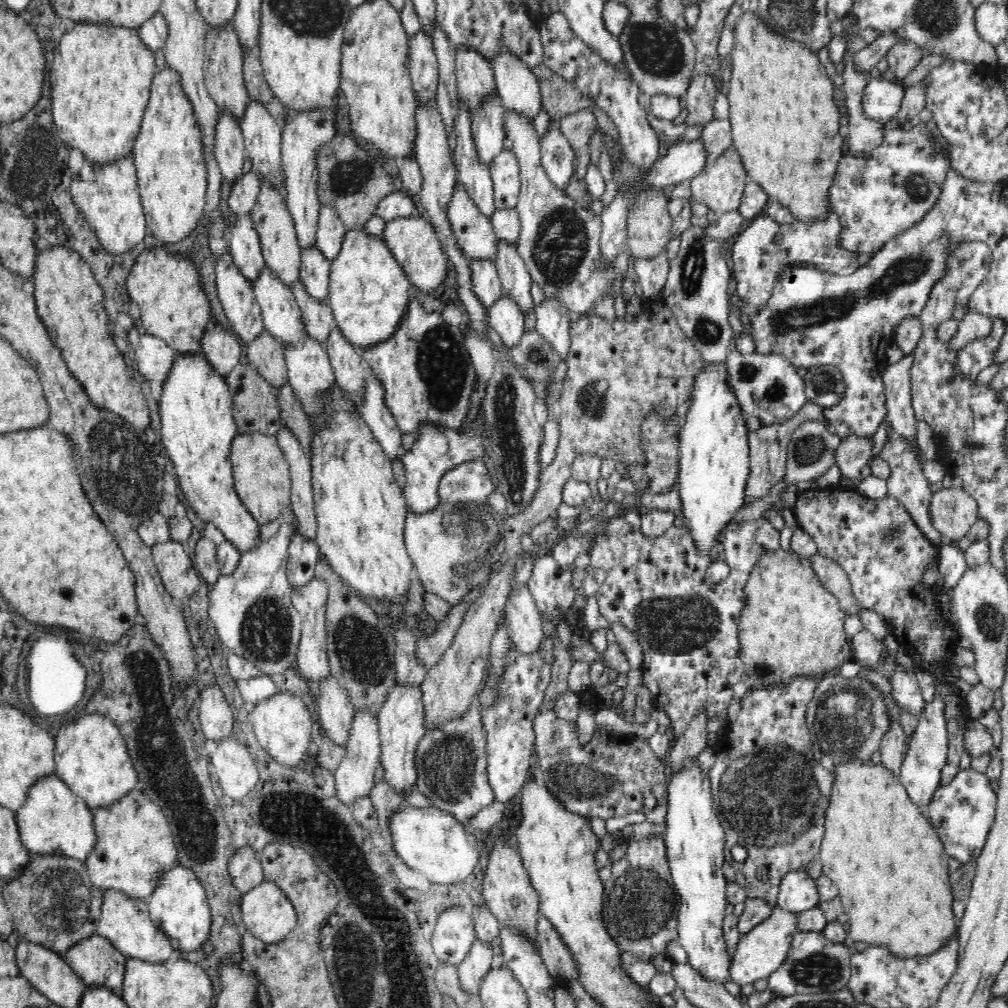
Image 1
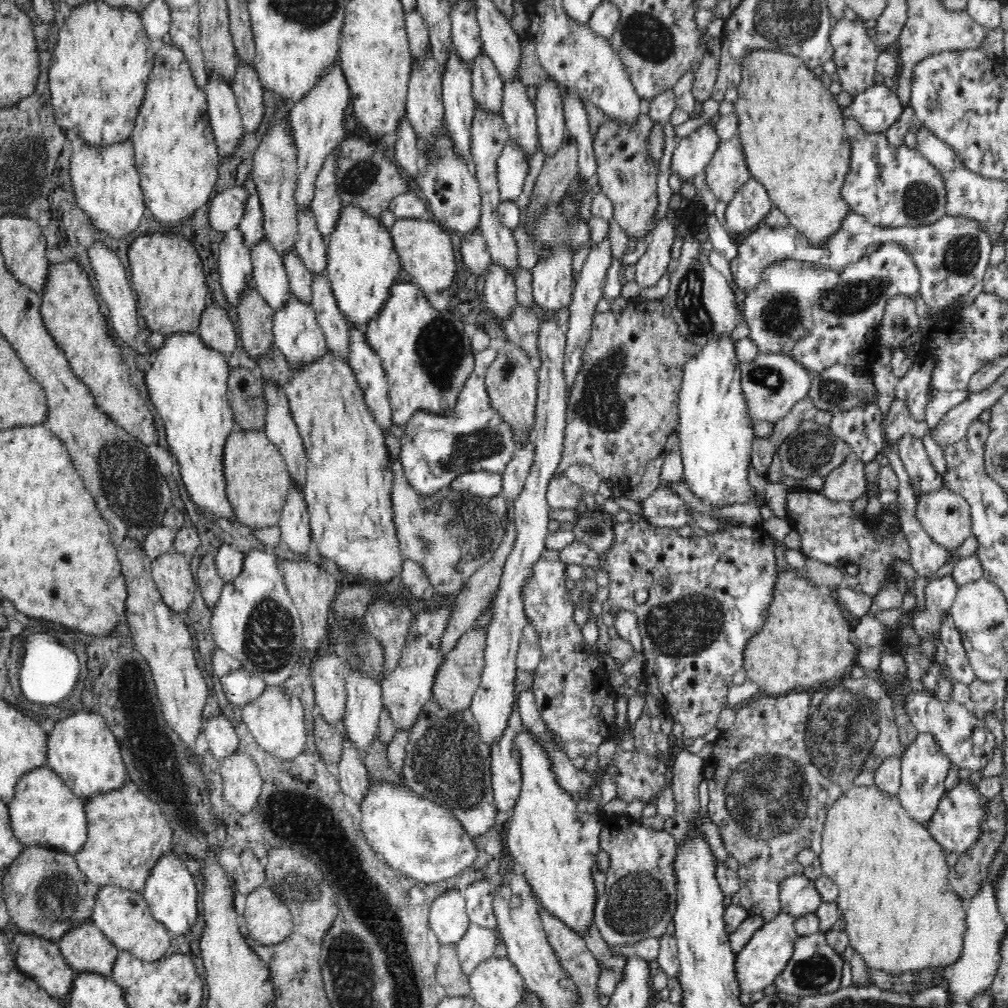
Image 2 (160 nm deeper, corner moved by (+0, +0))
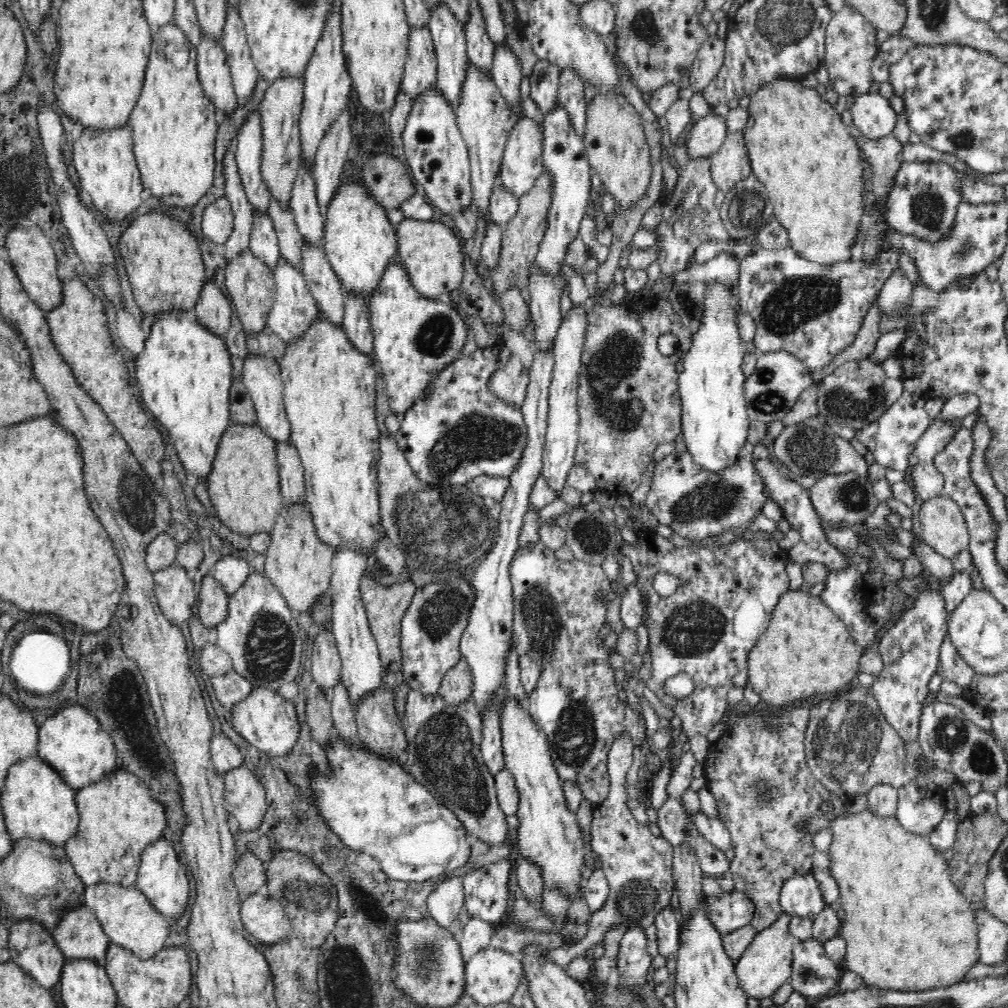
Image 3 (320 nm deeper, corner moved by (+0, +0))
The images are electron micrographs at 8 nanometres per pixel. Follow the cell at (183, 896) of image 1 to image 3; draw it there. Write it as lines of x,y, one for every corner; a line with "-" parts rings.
165,838
154,840
152,844
141,852
141,863
138,864
137,879
134,886
140,889
146,896
152,907
172,921
188,907
188,898
190,898
190,882
186,878
186,869
182,868
182,863
172,843

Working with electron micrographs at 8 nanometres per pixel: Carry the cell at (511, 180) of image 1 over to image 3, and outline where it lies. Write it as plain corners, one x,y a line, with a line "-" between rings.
524,116
509,133
504,156
500,166
500,180
506,191
520,198
525,196
536,184
536,180
546,169
543,167
543,128
534,120

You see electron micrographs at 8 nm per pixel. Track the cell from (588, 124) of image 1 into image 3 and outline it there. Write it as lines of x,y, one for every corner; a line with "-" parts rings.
544,172
536,180
534,188
519,198
516,214
508,220
508,226
504,227
500,263
496,270
490,271
489,274
492,281
492,291
496,297
499,297
504,291
508,291
510,287
522,288
529,283
529,268
535,263
535,258
545,235
547,213
553,198
552,180
550,173

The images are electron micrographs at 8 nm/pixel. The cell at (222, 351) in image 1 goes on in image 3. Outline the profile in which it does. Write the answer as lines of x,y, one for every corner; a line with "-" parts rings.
212,280
205,281
197,303
191,311
208,331
212,331
219,338
224,338
223,335
230,328
232,306
222,289

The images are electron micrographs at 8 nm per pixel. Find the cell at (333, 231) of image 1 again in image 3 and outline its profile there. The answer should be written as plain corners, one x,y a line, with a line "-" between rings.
347,103
345,111
333,121
332,128
326,132
312,162
315,192
323,215
341,184
342,170
348,160
348,150
352,142
350,120
350,105

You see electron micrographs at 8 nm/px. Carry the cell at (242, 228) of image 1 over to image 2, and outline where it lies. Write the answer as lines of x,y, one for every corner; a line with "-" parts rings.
251,173
247,180
242,184
246,190
246,204
243,217
239,221
239,230
243,232
245,243
252,249
262,240
265,232
263,231
263,210
258,192
256,191
254,180

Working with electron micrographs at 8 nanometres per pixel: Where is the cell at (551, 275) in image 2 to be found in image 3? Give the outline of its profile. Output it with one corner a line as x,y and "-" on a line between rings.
556,100
555,108
544,114
543,128
543,167
553,178
553,198
547,219
548,230
543,236
539,252
535,258
535,267
540,267
550,275
561,274
562,263
565,261
566,248
578,237
580,220
586,210
590,198
592,168
587,160
583,137
580,137
572,125
570,115
564,105

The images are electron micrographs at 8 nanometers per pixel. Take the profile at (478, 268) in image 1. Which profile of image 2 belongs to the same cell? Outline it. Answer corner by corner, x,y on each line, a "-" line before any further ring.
474,228
470,232
466,232
464,236
460,236
462,242
462,259
464,265
470,269
474,275
482,276
486,274
489,265
493,262
485,238
479,228

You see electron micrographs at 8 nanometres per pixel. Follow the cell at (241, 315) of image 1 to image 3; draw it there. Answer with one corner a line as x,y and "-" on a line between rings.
229,147
222,159
222,167
224,167
225,175
225,197
228,199
233,210
233,231
229,239
225,242
228,261
246,246
249,246
250,234
253,228
253,206
248,200
248,195
244,191
244,183
240,177
240,171
237,167
235,149

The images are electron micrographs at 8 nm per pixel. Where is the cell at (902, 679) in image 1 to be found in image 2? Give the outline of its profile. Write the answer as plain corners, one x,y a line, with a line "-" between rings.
907,689
904,695
907,715
919,734
930,734
938,747
942,749
952,767
966,768
972,772
982,769
994,756
995,735
989,732
983,720
968,706
956,701
944,701
928,692

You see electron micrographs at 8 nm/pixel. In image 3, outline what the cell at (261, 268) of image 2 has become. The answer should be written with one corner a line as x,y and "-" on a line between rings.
267,211
252,212
253,228
250,234
249,248
256,259
262,261
271,270
277,267
279,242
275,231
273,220

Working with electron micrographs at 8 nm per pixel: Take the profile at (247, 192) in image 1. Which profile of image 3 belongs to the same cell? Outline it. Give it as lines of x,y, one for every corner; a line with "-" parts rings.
225,196
209,204
204,210
201,229
210,241
224,245
233,231
233,210

